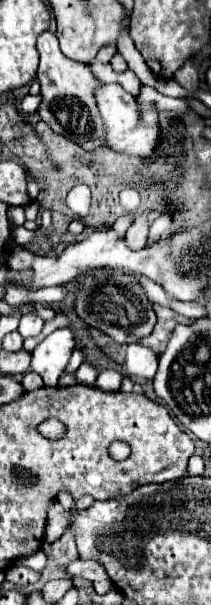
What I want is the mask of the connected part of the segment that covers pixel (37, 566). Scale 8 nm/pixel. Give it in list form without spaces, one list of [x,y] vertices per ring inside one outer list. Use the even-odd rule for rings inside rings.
[[[38,552],[38,554],[34,554],[34,556],[28,556],[26,560],[18,560],[18,564],[24,564],[24,566],[40,572],[40,570],[46,566],[46,556],[44,556],[44,552]]]

